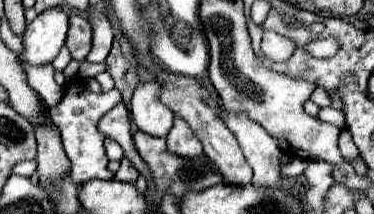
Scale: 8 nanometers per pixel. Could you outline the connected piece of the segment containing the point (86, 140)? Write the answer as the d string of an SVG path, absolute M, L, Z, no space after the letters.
M76 80L66 88L66 94L60 100L60 104L50 108L52 122L60 130L62 144L71 163L69 176L76 184L86 184L92 178L114 178L114 174L108 170L104 136L98 130L98 122L120 100L122 96L118 90L110 90L106 94L94 94Z

